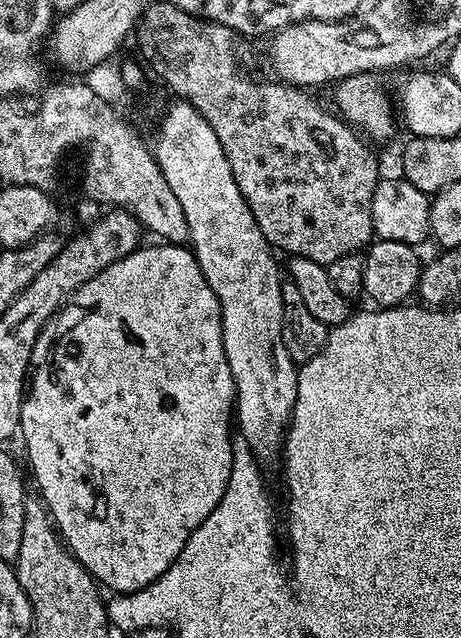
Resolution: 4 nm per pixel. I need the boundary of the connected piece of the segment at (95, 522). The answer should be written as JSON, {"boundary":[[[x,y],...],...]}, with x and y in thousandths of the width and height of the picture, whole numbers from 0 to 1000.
{"boundary":[[[336,381],[330,389],[304,386],[271,404],[245,411],[245,417],[228,417],[219,429],[178,445],[93,513],[67,550],[67,610],[59,622],[48,622],[48,639],[37,654],[37,665],[50,669],[50,696],[59,701],[59,721],[85,763],[82,776],[102,792],[130,842],[208,911],[226,923],[243,922],[239,926],[249,931],[302,928],[358,900],[362,889],[393,868],[401,850],[410,850],[414,835],[440,826],[473,798],[466,795],[486,788],[492,759],[501,754],[501,726],[510,723],[501,677],[492,672],[510,633],[510,596],[484,547],[475,469],[436,429],[412,387],[395,381]]]}

